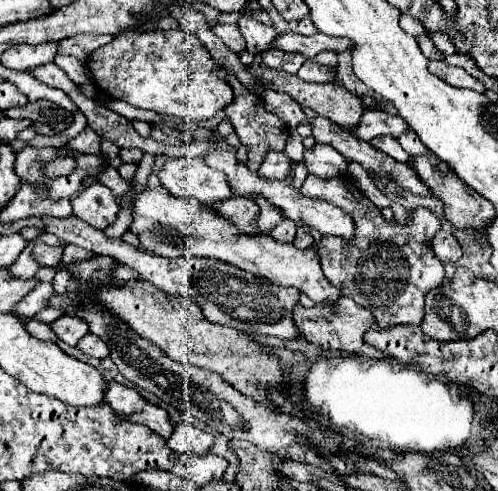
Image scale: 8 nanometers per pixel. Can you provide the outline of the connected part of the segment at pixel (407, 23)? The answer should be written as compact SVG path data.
M401 16L401 18L399 18L399 26L401 26L407 34L411 34L411 36L421 36L421 34L425 34L425 28L421 28L421 22L411 20L409 16Z

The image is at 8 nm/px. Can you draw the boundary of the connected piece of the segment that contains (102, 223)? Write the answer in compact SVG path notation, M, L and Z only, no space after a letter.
M91 184L85 186L73 200L73 214L93 228L105 230L109 224L115 222L119 206L107 186Z

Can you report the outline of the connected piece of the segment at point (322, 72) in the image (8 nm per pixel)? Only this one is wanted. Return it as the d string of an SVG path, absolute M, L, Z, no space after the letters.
M307 60L307 62L299 68L297 76L301 76L301 78L307 80L307 82L335 82L335 80L337 80L337 70L335 70L335 68L327 68L327 70L325 70L325 66L317 66L315 62Z

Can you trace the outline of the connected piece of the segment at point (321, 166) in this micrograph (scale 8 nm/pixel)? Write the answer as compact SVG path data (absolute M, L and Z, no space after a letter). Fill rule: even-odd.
M315 144L313 148L305 150L303 162L307 166L307 172L319 178L345 176L349 164L349 160L343 154L339 154L337 150L333 150L333 146L327 144Z

